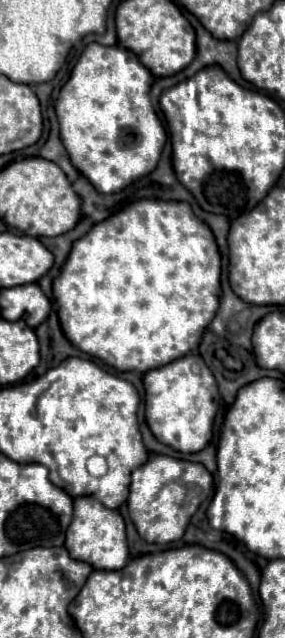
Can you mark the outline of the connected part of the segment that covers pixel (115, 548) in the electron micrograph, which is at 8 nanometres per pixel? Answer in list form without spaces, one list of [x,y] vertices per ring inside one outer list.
[[[93,496],[75,498],[73,500],[73,520],[67,528],[65,548],[75,560],[87,562],[95,570],[121,570],[127,564],[127,556],[129,556],[123,516],[117,510],[105,508]]]

